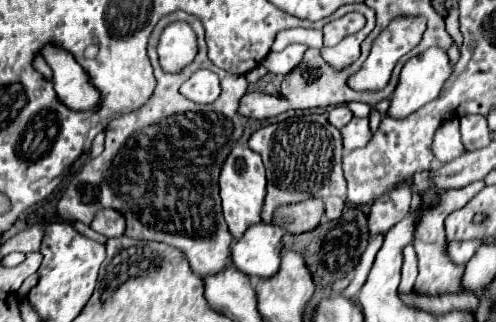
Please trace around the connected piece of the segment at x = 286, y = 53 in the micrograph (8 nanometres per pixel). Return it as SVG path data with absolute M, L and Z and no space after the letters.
M290 44L282 52L270 52L264 58L262 66L266 66L268 72L274 72L274 74L288 74L302 62L302 56L306 50L308 50L306 44Z

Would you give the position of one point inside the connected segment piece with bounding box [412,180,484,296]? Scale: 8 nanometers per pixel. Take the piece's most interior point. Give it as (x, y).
(438, 274)

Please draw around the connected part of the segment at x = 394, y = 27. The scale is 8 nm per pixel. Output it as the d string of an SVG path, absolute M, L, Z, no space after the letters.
M420 16L396 18L380 32L380 36L374 40L370 56L362 64L362 68L350 78L350 88L354 90L382 90L390 82L390 74L396 66L396 62L408 54L420 40L427 29L427 21Z

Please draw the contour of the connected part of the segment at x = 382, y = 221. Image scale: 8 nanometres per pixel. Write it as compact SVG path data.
M406 180L402 188L394 188L394 192L388 192L386 196L378 198L368 214L370 222L370 234L388 232L398 220L402 220L410 212L410 200L412 200L412 186L414 180Z

